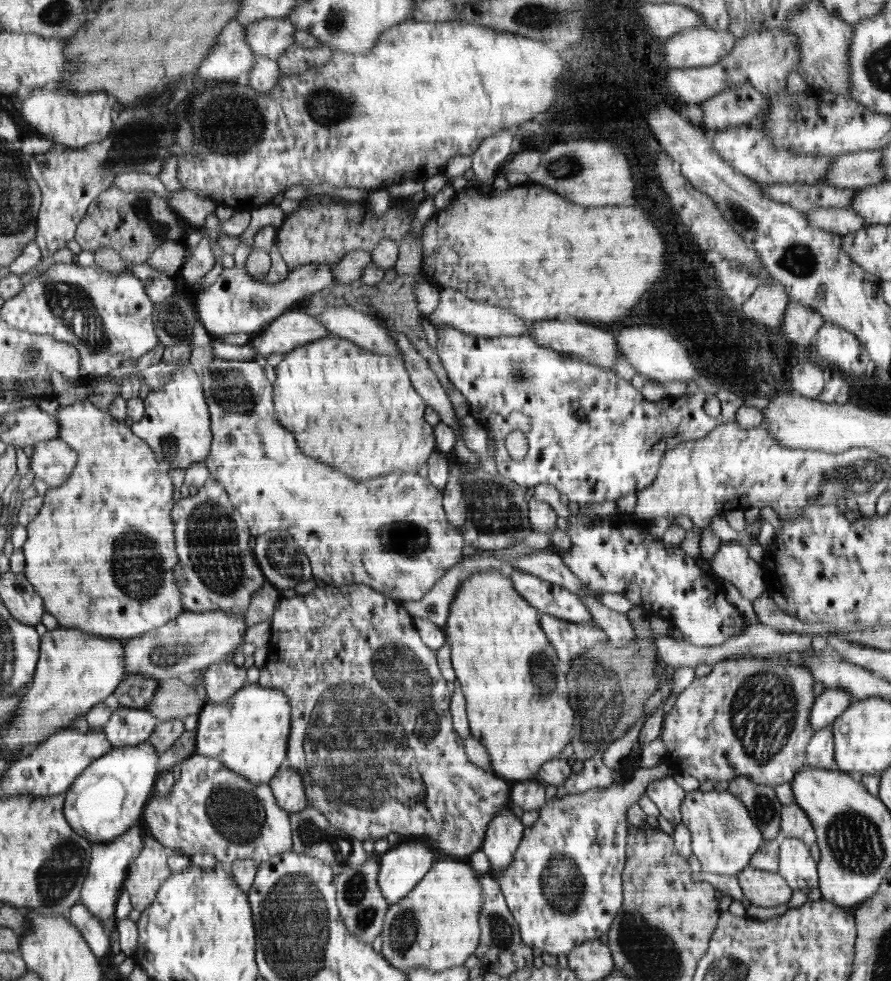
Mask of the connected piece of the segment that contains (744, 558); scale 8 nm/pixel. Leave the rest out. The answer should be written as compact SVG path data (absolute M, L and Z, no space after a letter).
M721 542L718 552L706 566L720 578L738 588L743 598L754 601L765 594L767 580L763 568L748 555L740 542Z

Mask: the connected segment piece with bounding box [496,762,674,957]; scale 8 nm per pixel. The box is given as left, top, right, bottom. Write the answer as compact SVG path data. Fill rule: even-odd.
M660 762L658 765L652 768L639 767L632 773L632 779L625 785L611 785L602 789L591 789L587 793L581 793L578 795L566 796L563 793L555 798L547 800L545 805L541 809L538 809L538 820L524 830L524 836L522 837L521 844L518 845L517 852L514 854L514 862L508 869L504 870L502 874L496 875L498 883L500 883L500 889L504 893L510 913L519 927L519 932L522 937L522 941L526 943L530 948L538 948L546 954L552 954L552 956L568 956L571 954L577 946L584 945L585 942L599 939L603 934L609 933L609 929L613 925L613 920L621 910L621 906L624 904L624 874L626 870L626 861L629 860L629 834L630 834L630 821L629 810L633 808L634 804L637 804L641 800L642 794L648 789L650 784L661 781L662 778L671 776L674 769L668 767L665 763Z

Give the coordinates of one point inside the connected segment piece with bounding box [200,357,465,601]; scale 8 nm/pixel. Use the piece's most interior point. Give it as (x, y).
(391, 533)

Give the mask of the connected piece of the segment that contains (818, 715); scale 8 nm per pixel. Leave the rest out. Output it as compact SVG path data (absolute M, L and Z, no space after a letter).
M828 688L816 700L808 718L809 728L816 732L830 727L849 708L852 697L840 688Z

